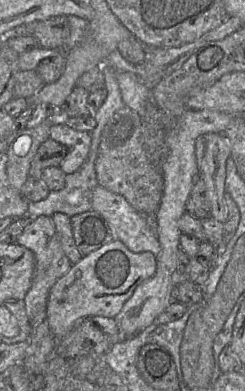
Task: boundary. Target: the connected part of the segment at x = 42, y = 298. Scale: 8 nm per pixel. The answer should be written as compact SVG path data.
M39 216L35 218L24 229L16 243L31 250L35 257L32 284L24 299L26 313L31 321L39 312L46 311L46 304L50 290L57 280L69 271L72 264L61 247L55 225L52 218L49 216Z

